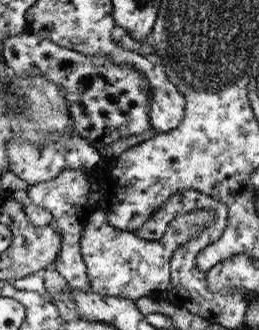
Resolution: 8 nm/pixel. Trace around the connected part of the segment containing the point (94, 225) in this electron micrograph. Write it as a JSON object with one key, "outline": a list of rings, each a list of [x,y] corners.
{"outline":[[[93,209],[79,240],[91,291],[105,297],[122,297],[131,301],[141,296],[160,296],[170,282],[170,259],[173,252],[190,238],[197,238],[205,227],[212,224],[214,218],[212,209],[194,209],[186,214],[176,215],[160,240],[149,241],[136,236],[136,233],[114,228],[104,211]]]}

